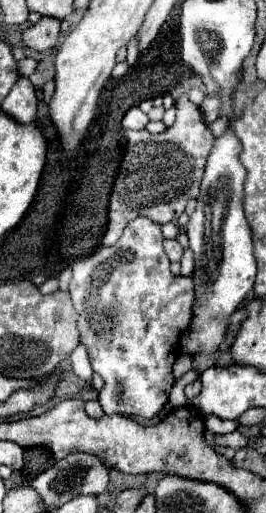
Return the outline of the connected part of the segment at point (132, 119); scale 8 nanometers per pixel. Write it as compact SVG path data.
M131 107L123 117L123 127L127 127L127 129L145 129L147 123L149 123L149 119L139 107Z

